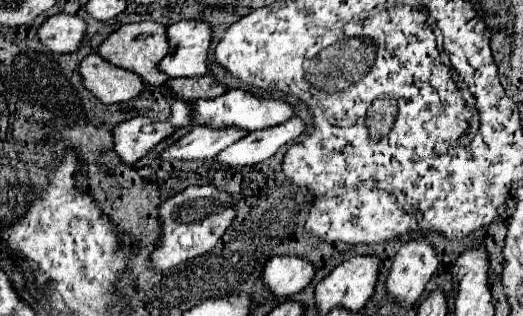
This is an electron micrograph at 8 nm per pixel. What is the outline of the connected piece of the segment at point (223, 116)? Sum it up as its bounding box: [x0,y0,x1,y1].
[194,88,296,130]

